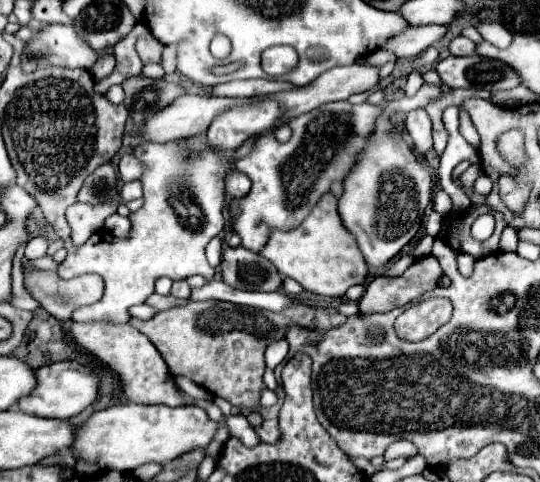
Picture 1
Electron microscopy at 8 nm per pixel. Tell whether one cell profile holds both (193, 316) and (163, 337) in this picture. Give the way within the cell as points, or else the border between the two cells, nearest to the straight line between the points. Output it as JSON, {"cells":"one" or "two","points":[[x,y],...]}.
{"cells":"one","points":[[179,329]]}

